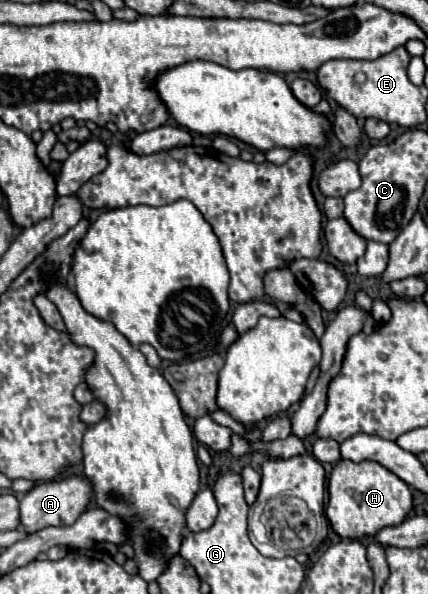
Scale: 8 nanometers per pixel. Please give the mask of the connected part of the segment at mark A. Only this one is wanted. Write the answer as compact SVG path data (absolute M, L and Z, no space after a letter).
M69 476L63 480L49 480L35 484L21 500L21 524L25 532L41 530L43 526L71 526L93 498L93 486L85 476Z

